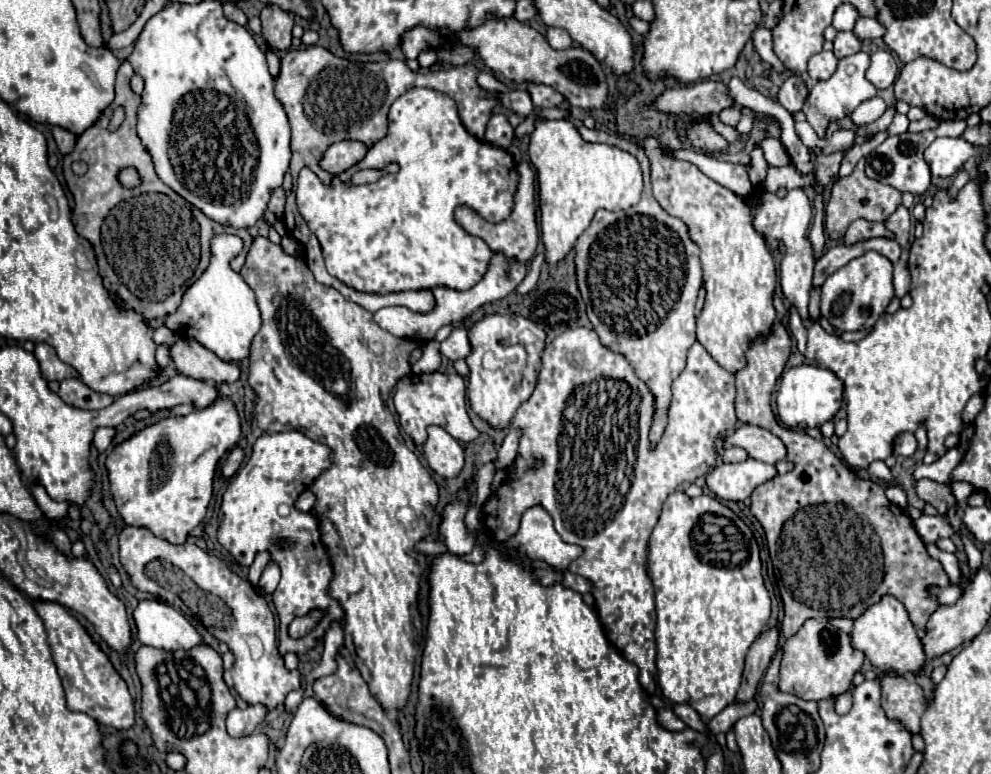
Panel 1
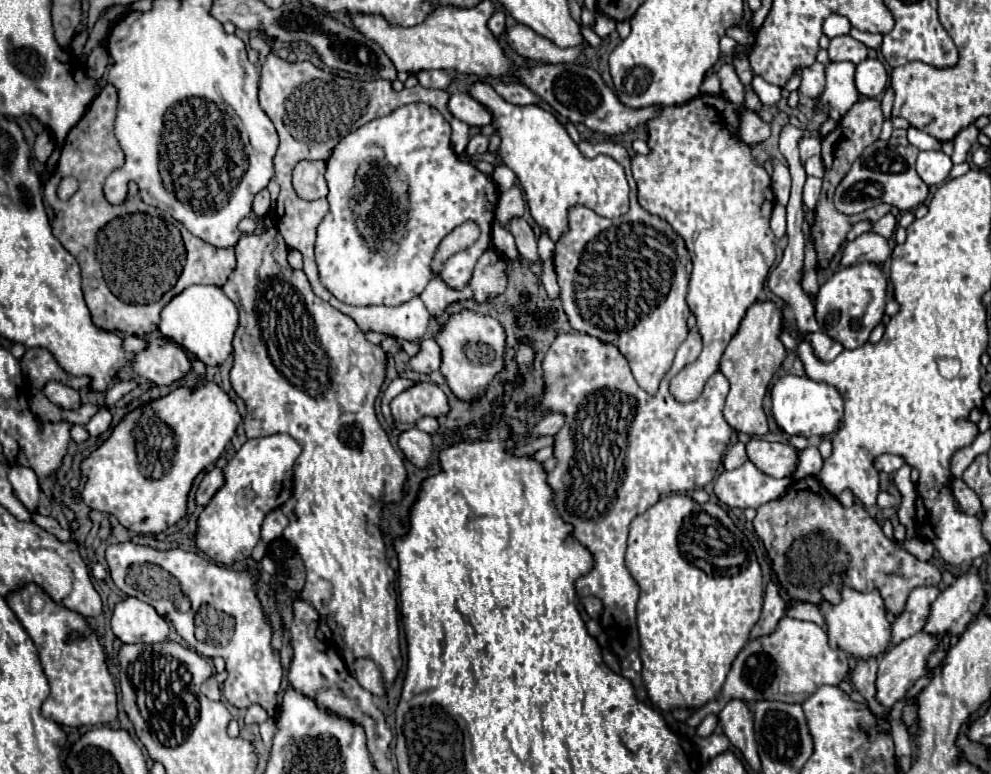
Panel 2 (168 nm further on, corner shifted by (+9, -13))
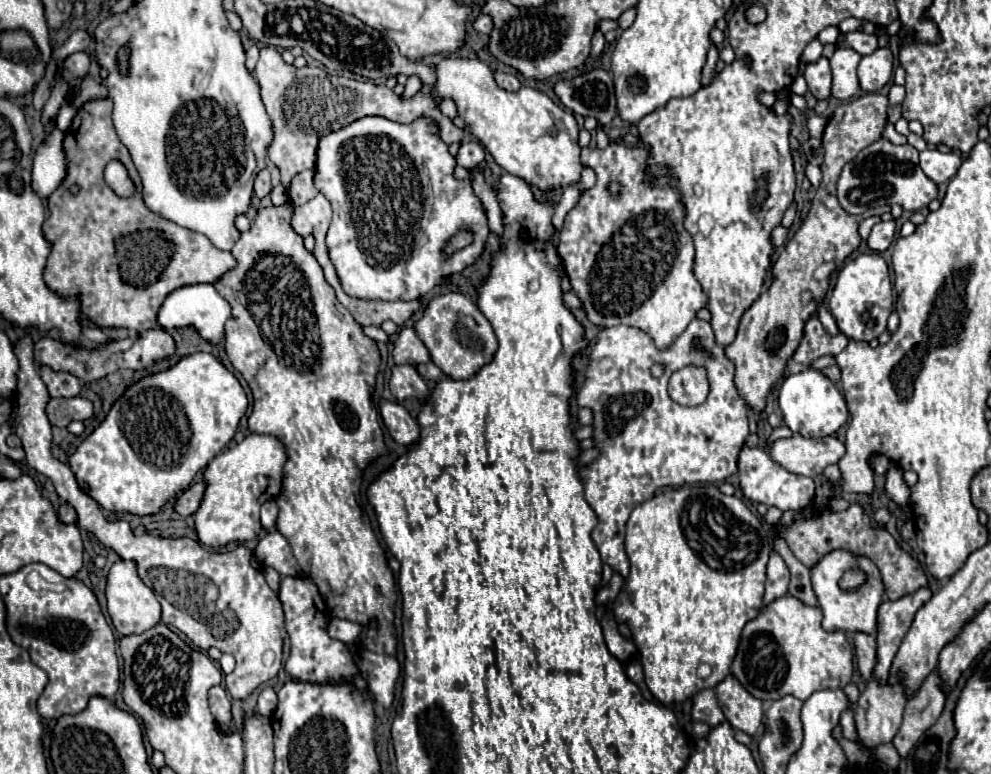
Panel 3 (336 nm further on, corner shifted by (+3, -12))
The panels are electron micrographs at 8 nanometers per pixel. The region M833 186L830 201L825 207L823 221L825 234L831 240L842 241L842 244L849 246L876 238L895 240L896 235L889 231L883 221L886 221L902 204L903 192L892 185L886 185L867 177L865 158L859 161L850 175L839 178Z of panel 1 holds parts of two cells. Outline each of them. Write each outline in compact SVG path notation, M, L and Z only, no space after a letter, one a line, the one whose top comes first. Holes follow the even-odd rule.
M862 158L854 171L844 178L839 178L833 184L830 201L825 207L825 218L823 221L825 234L834 242L842 241L848 226L856 219L866 221L883 222L896 211L902 204L902 191L895 189L892 185L886 185L867 177L865 173L865 158Z
M856 219L846 230L842 244L852 246L856 243L869 241L870 239L884 238L895 240L896 235L889 231L884 222L866 221L866 219Z

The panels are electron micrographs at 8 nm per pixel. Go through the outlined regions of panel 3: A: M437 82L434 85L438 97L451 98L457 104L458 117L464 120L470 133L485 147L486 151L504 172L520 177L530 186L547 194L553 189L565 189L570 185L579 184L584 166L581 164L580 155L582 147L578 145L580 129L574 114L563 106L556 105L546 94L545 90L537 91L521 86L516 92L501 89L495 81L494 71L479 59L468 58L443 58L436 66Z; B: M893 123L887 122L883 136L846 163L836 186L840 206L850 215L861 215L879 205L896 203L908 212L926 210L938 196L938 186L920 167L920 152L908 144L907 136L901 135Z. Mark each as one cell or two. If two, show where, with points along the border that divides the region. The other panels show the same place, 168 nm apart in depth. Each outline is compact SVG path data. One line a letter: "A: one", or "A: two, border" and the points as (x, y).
A: one
B: two, border (882, 136), (895, 144), (907, 144)

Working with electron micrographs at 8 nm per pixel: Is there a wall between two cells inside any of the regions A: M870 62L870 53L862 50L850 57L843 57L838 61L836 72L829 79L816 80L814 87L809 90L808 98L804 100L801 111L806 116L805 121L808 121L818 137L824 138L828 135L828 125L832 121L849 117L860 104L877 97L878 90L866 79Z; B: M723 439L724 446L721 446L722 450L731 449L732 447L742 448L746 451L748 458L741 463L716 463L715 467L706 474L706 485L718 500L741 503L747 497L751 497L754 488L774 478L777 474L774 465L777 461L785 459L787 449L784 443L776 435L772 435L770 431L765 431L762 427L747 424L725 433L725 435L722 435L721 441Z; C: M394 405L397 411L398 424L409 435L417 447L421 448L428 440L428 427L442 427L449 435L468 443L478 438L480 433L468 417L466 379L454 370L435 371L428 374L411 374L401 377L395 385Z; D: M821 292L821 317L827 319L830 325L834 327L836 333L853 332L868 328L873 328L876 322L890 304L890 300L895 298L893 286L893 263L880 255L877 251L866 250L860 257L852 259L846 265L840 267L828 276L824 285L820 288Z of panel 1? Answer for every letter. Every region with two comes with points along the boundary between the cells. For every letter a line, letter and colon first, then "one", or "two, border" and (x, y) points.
A: one
B: two, border (748, 458), (755, 458), (773, 465)
C: one
D: one

